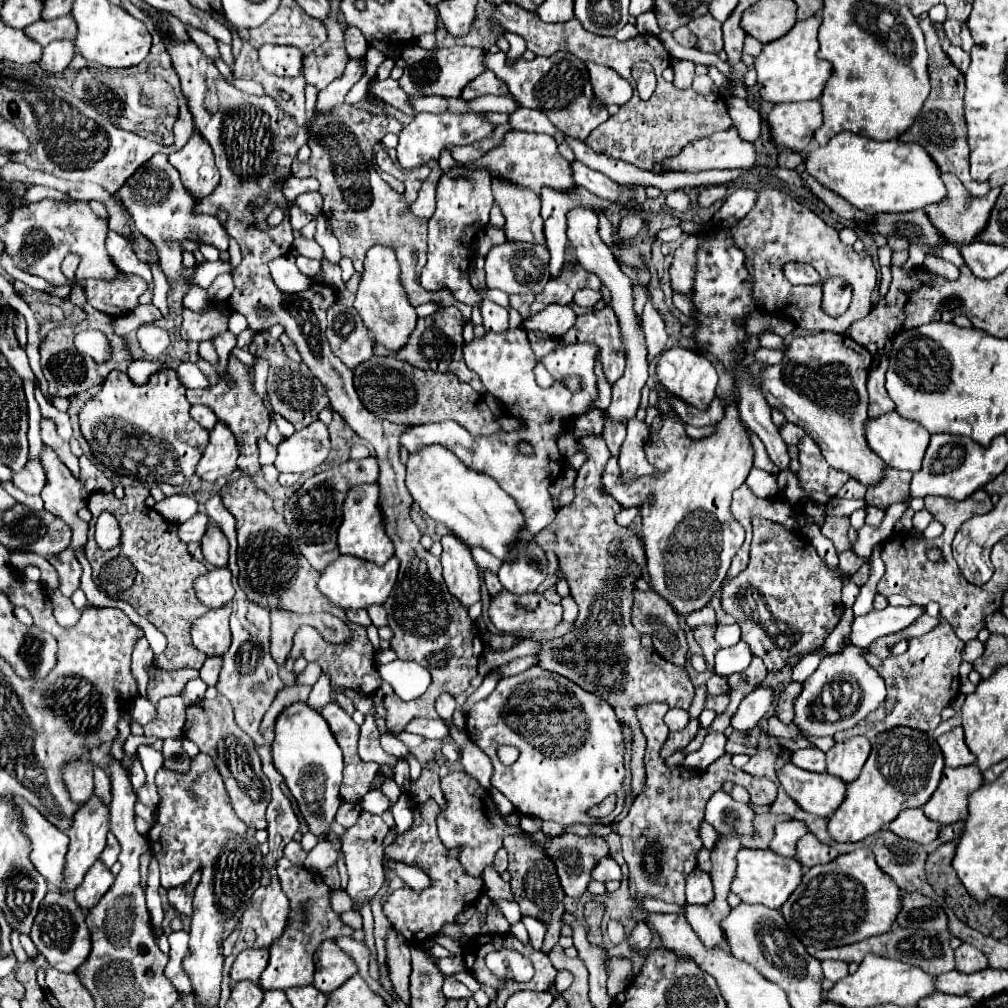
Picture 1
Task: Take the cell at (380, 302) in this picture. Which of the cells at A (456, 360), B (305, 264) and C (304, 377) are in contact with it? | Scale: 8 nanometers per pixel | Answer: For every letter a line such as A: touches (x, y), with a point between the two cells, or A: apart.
A: touches (403, 345)
B: apart
C: apart

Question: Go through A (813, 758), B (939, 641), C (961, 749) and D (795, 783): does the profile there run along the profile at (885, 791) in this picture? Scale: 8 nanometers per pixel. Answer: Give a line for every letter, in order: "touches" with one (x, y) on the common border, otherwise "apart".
A: apart
B: touches (919, 730)
C: touches (940, 751)
D: touches (840, 802)

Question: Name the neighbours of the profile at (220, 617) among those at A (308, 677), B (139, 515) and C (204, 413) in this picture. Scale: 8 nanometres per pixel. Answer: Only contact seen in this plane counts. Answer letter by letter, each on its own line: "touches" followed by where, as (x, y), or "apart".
A: apart
B: touches (191, 637)
C: apart

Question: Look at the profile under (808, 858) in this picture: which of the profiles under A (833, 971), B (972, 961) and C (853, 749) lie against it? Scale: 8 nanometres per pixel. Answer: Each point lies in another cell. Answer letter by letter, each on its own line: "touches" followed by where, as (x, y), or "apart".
A: apart
B: apart
C: apart

